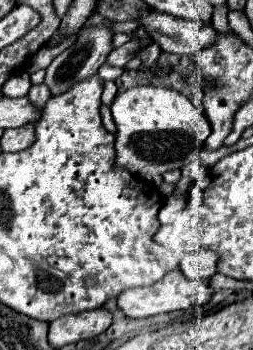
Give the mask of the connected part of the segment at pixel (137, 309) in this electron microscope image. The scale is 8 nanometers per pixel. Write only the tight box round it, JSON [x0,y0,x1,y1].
[118,270,212,318]

